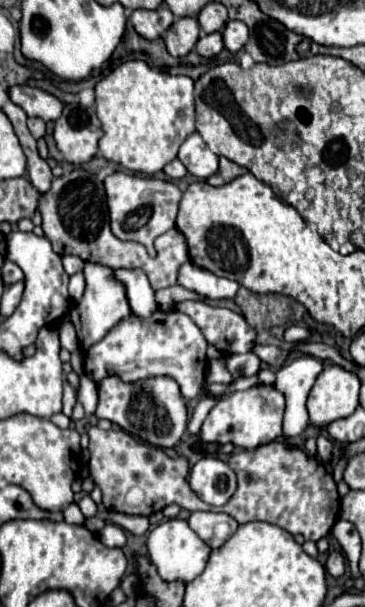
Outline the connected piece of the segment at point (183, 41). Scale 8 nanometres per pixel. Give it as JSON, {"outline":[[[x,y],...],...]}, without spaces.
{"outline":[[[185,16],[185,18],[177,18],[171,24],[171,28],[163,34],[163,40],[169,54],[181,58],[193,50],[195,42],[199,40],[199,34],[201,34],[201,28],[199,28],[197,18]]]}

